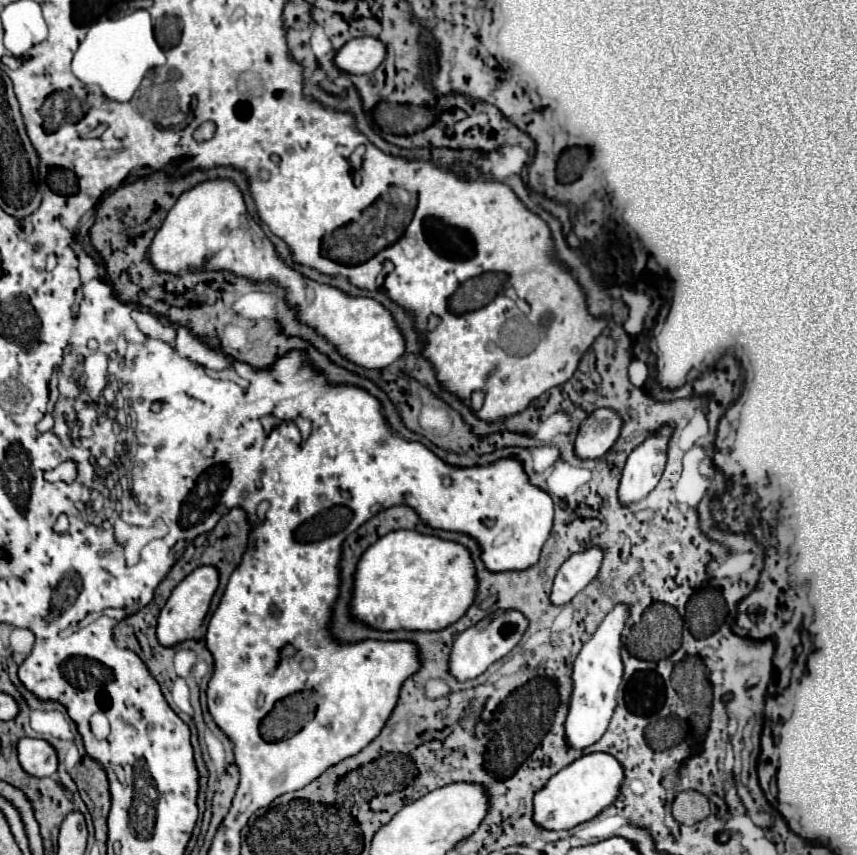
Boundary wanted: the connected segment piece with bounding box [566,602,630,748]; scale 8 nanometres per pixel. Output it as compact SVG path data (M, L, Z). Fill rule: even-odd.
M616 604L604 622L598 626L598 630L592 634L592 638L582 646L576 662L574 662L574 692L570 698L570 710L566 718L566 740L574 748L586 748L594 744L608 728L610 718L616 708L616 694L618 686L622 682L624 674L624 662L622 662L622 630L626 628L626 620L630 616L628 604Z

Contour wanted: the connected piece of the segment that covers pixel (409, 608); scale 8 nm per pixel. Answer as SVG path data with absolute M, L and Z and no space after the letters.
M394 530L362 554L356 580L352 614L380 630L442 630L460 620L478 590L474 560L466 546L416 530Z

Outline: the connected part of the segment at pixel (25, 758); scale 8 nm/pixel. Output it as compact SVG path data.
M22 738L18 742L18 758L22 768L32 776L44 778L58 772L58 752L48 740Z

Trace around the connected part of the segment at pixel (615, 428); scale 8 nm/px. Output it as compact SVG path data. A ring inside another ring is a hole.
M612 408L594 410L582 424L576 436L576 454L580 458L602 458L620 438L622 418Z

